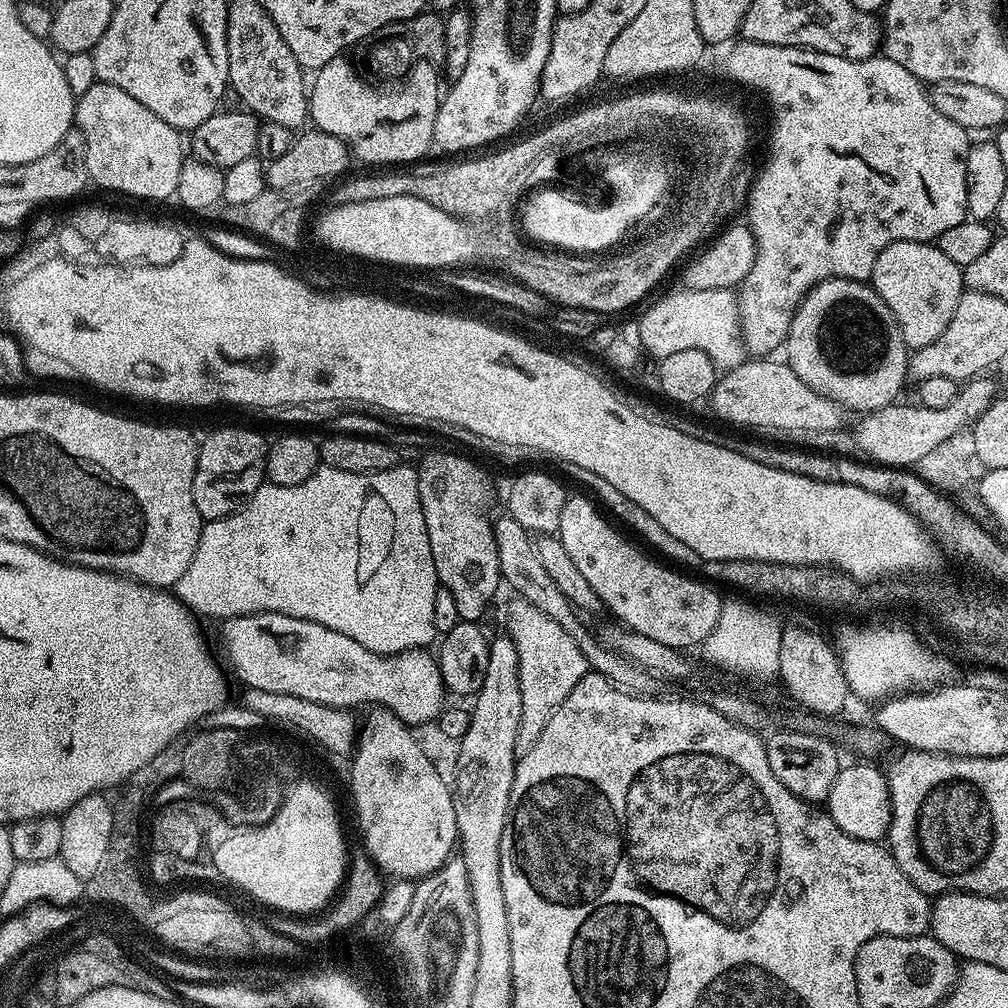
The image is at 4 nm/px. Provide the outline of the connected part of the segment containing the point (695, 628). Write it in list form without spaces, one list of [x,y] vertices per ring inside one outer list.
[[[574,494],[567,497],[558,535],[574,566],[578,566],[601,603],[624,627],[646,634],[646,638],[654,638],[654,642],[662,642],[662,646],[681,650],[703,645],[710,630],[714,630],[722,603],[722,596],[715,592],[717,589],[703,579],[679,576],[643,556],[604,521],[603,514],[586,497]]]

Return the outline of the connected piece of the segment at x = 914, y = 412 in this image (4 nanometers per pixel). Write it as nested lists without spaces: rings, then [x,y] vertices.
[[[981,374],[965,383],[960,393],[950,402],[950,406],[942,406],[942,410],[930,410],[919,403],[900,404],[893,402],[876,412],[867,413],[864,420],[856,428],[856,444],[865,452],[869,461],[903,468],[913,466],[920,458],[925,457],[934,446],[965,431],[975,424],[976,419],[992,405],[998,395],[996,384],[991,375]]]

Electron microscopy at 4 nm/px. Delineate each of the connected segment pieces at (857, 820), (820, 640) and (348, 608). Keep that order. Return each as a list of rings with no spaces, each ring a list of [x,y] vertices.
[[[856,762],[841,767],[840,773],[834,778],[834,786],[826,801],[826,811],[832,821],[846,834],[855,840],[883,841],[888,834],[892,821],[892,803],[888,778],[883,771],[875,768],[872,762]]]
[[[786,624],[782,629],[779,655],[779,679],[789,694],[805,711],[820,718],[838,713],[850,698],[848,683],[835,647],[816,631],[800,624]]]
[[[401,462],[395,468],[372,472],[368,475],[350,473],[346,470],[317,468],[306,482],[298,486],[278,486],[263,483],[254,490],[250,499],[244,501],[236,511],[229,516],[207,521],[200,529],[198,550],[194,550],[194,558],[182,574],[180,581],[174,586],[174,594],[184,605],[199,617],[216,616],[245,616],[259,612],[286,614],[290,618],[302,618],[310,622],[318,622],[330,630],[338,630],[338,634],[346,634],[354,638],[366,648],[374,650],[380,656],[396,656],[399,652],[408,652],[412,648],[429,647],[432,639],[437,639],[438,633],[434,626],[435,594],[438,589],[434,558],[430,554],[430,538],[426,534],[426,520],[423,517],[423,506],[419,500],[419,478],[415,467],[407,468],[407,463]]]

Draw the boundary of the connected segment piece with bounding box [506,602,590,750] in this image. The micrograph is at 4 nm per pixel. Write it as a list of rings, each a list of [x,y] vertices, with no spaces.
[[[515,602],[508,608],[507,635],[511,636],[518,650],[518,672],[522,682],[522,722],[520,723],[519,747],[527,750],[542,734],[546,722],[566,702],[570,690],[582,682],[589,672],[582,650],[574,646],[574,638],[554,622],[542,610],[523,602]]]

